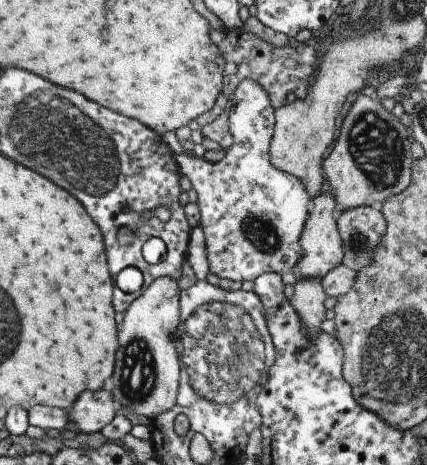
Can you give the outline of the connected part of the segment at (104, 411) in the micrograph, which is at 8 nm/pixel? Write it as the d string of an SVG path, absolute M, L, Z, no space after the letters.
M105 390L93 392L83 391L73 406L67 411L67 421L75 424L83 433L100 431L105 424L111 422L116 414L113 396Z

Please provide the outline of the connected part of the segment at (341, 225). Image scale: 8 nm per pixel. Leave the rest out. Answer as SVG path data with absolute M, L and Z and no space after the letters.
M371 206L345 210L337 215L337 232L343 244L341 265L353 271L369 264L373 248L385 232L385 221L381 212Z

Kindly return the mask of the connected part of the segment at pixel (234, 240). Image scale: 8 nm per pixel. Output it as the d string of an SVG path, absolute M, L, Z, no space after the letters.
M246 77L234 88L230 102L227 124L232 144L221 160L210 162L183 153L172 155L178 171L189 179L196 194L209 274L253 282L263 273L293 270L302 255L299 235L311 199L300 180L269 162L274 109L261 84Z

